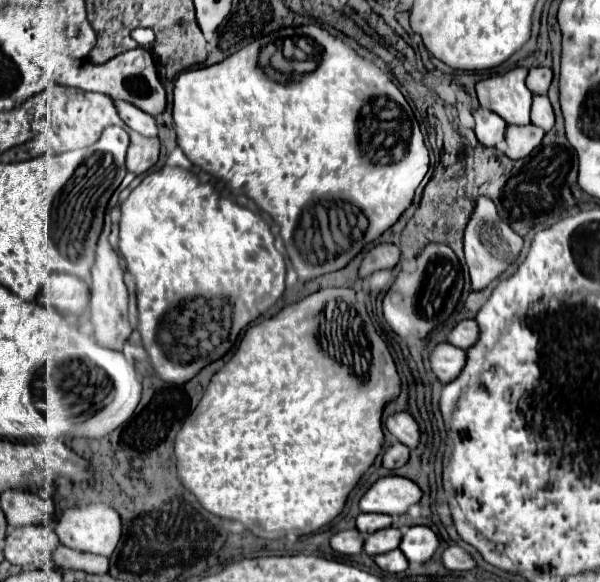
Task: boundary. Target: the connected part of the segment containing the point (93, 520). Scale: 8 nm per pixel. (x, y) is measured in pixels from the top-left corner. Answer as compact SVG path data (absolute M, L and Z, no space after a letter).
M90 503L84 507L68 507L60 515L54 529L56 529L56 535L58 535L62 545L68 545L70 549L76 549L76 551L88 551L88 553L104 555L104 557L112 555L112 551L116 549L116 545L120 541L120 533L122 533L120 515L106 503Z

